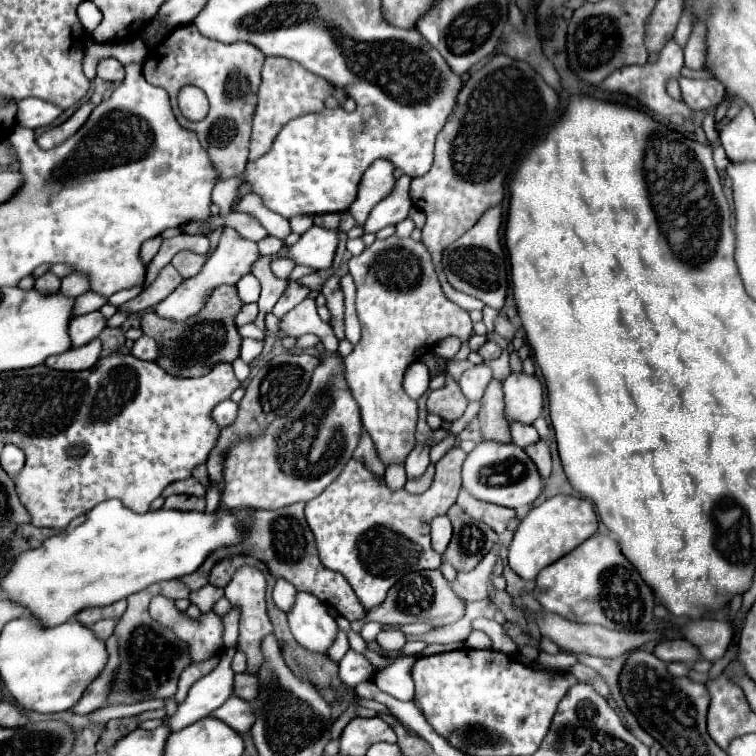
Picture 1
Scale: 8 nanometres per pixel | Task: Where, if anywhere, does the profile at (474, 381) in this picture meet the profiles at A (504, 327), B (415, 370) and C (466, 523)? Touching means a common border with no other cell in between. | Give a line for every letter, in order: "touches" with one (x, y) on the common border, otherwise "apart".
A: apart
B: apart
C: apart

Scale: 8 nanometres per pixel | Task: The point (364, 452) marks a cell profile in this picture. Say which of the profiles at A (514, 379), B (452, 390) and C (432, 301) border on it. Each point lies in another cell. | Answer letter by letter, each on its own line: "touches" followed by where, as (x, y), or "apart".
A: apart
B: apart
C: touches (374, 448)

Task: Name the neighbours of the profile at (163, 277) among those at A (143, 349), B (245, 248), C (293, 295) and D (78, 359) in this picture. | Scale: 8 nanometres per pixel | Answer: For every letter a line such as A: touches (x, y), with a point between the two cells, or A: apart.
A: apart
B: touches (170, 292)
C: apart
D: apart

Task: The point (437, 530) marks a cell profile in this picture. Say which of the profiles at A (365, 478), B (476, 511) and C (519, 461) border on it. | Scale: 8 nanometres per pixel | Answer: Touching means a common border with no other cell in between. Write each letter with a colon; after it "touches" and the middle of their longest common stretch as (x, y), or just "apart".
A: touches (430, 536)
B: apart
C: apart

